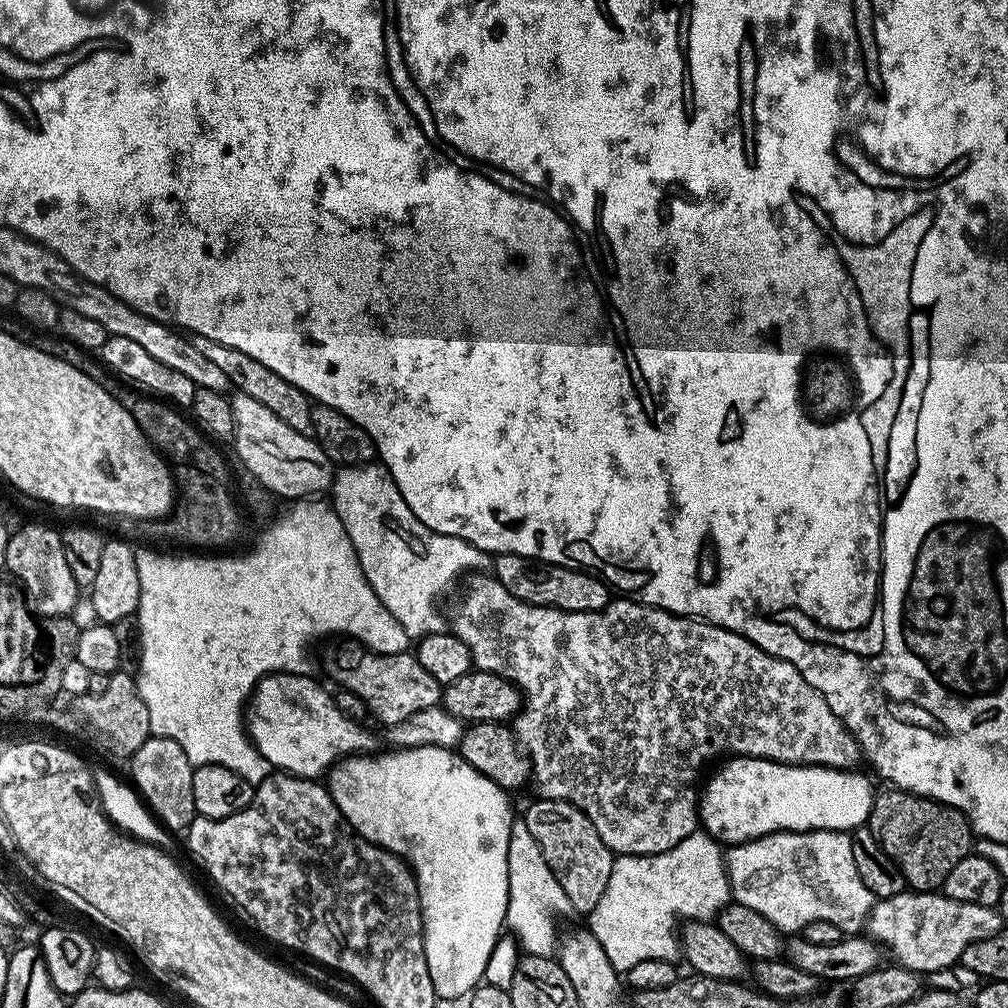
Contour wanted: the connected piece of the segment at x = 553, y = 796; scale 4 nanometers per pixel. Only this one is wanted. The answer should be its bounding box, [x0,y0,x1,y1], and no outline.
[451,574,858,856]

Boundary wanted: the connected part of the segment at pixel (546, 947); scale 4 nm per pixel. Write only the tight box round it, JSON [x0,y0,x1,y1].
[506,819,570,956]

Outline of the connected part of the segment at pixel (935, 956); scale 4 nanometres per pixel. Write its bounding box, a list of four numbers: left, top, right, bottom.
[866,890,1002,974]

